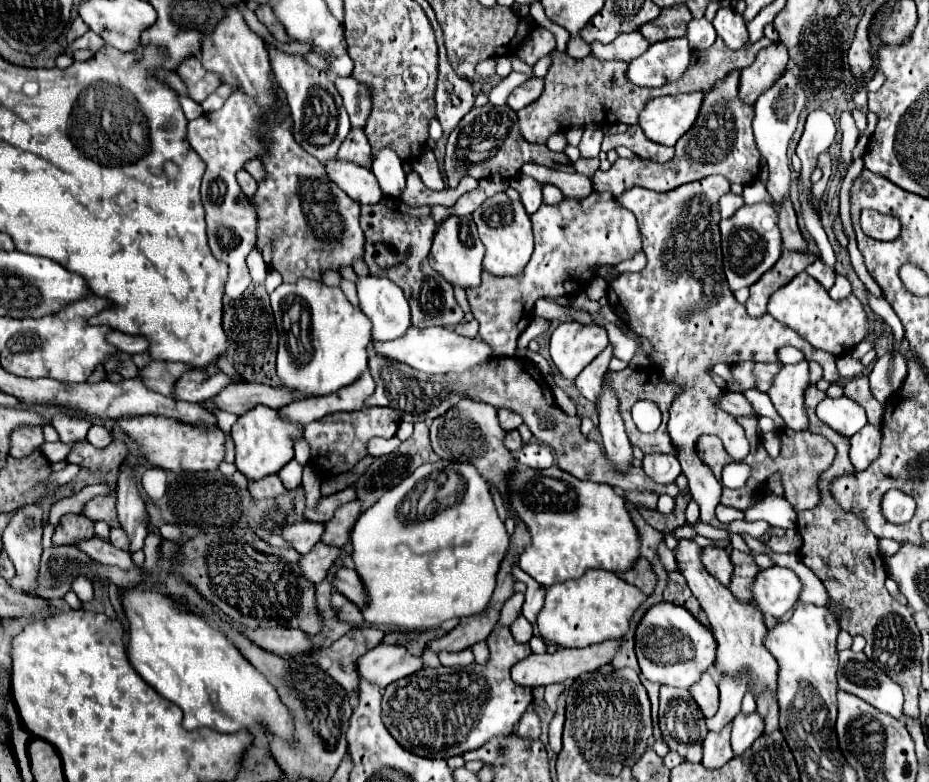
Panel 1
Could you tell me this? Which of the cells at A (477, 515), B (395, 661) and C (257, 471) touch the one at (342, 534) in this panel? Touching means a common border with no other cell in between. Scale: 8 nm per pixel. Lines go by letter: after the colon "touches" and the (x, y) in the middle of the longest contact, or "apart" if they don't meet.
A: touches (352, 527)
B: apart
C: apart

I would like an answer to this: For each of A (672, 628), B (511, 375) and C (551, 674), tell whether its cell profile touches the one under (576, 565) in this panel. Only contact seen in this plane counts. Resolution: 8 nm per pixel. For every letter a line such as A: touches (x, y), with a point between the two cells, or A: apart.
A: apart
B: touches (586, 479)
C: apart

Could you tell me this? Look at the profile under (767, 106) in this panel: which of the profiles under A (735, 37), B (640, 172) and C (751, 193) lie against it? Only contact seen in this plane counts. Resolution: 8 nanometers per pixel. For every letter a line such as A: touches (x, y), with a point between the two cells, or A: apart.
A: apart
B: touches (753, 135)
C: touches (769, 194)

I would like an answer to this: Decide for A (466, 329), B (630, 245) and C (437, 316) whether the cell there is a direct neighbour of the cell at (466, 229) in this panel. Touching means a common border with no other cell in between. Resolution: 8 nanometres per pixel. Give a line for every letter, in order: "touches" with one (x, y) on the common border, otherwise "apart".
A: apart
B: touches (478, 285)
C: touches (431, 266)

